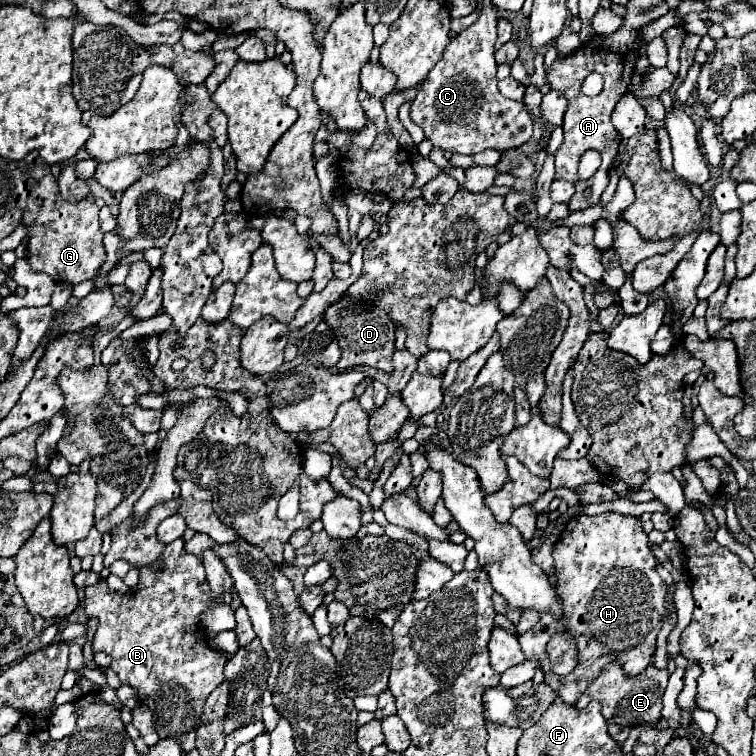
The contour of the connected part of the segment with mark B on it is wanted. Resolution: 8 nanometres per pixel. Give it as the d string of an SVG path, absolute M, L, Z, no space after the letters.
M175 540L165 546L165 554L161 554L161 564L165 570L149 572L149 566L140 570L139 592L135 594L119 594L111 592L105 579L85 589L85 614L89 618L99 620L97 632L93 636L93 650L101 650L111 654L111 670L119 676L121 684L129 684L137 690L139 700L149 706L153 712L153 724L161 738L173 738L181 744L183 752L189 754L195 748L195 730L201 724L201 708L205 698L223 682L223 666L225 658L215 654L199 628L199 618L203 608L207 608L207 594L199 590L199 584L205 580L205 568L193 554L183 550L183 540Z

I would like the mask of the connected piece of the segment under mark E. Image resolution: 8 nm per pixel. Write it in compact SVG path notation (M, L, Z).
M609 662L599 678L583 692L583 696L577 700L577 708L585 708L591 700L601 702L603 716L607 722L615 722L621 726L645 726L655 724L661 718L661 698L667 688L667 670L659 670L657 666L647 666L645 672L637 676L627 676L617 662Z

